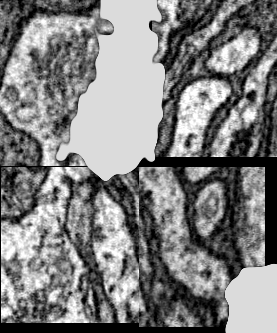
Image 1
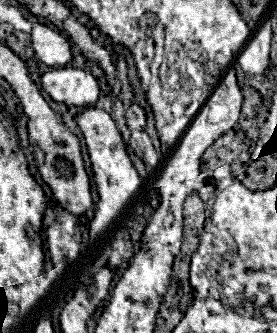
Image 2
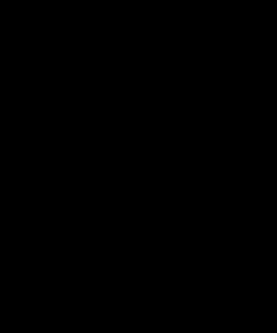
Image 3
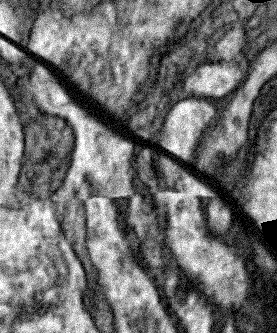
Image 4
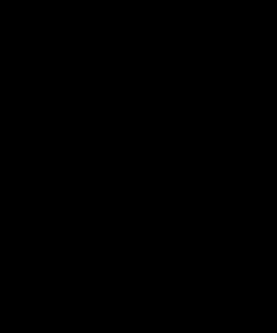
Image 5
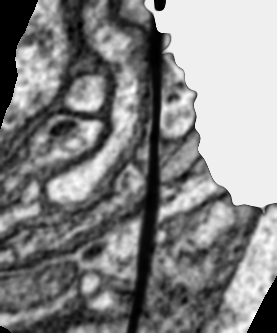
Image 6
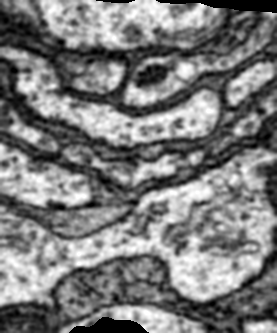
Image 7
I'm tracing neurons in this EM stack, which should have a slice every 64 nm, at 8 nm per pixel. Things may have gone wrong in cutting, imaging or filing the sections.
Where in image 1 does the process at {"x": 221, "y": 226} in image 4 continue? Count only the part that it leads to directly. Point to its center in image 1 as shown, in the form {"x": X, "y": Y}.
{"x": 210, "y": 201}

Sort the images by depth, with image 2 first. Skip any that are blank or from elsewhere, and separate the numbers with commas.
2, 4, 1, 7, 6

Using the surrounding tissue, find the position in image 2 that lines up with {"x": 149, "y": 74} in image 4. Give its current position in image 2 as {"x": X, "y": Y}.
{"x": 128, "y": 79}

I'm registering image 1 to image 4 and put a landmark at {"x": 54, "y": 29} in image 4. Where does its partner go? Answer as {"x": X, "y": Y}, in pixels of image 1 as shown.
{"x": 41, "y": 18}

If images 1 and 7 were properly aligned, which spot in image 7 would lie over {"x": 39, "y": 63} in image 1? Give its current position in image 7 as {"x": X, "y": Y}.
{"x": 236, "y": 260}

